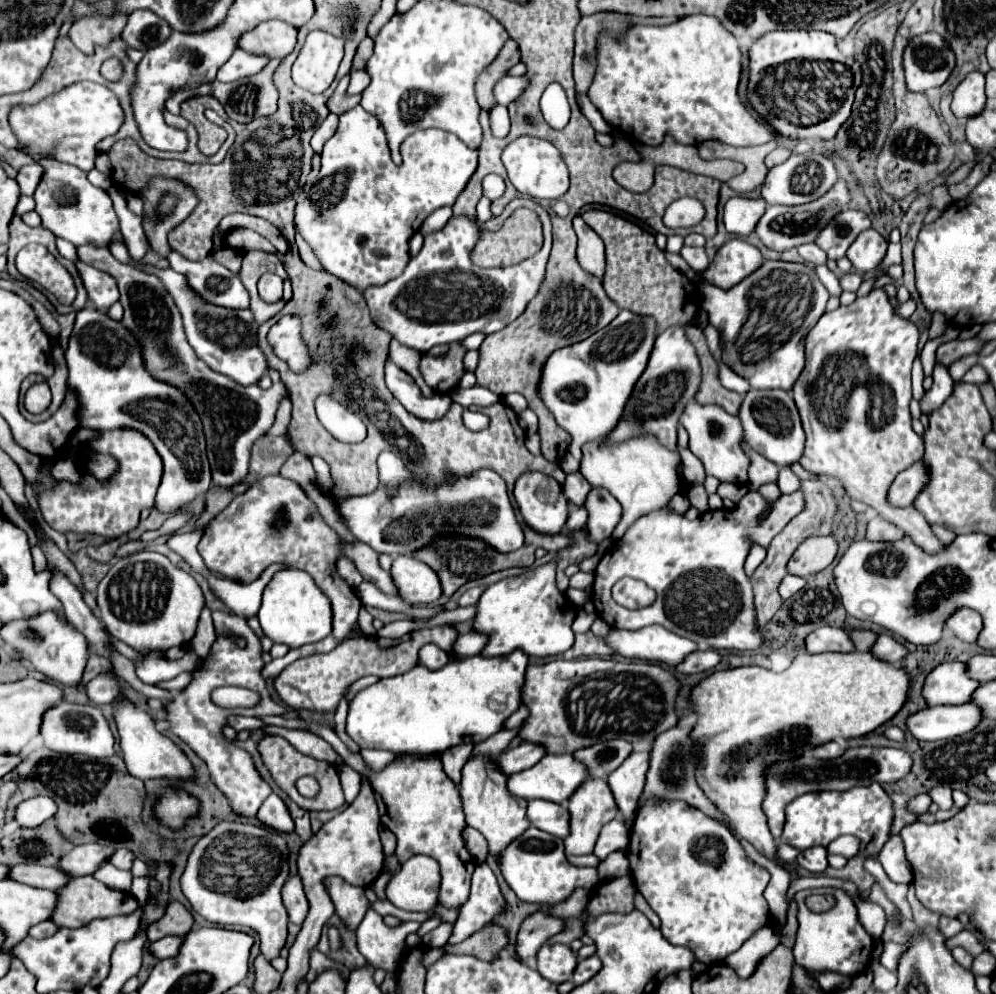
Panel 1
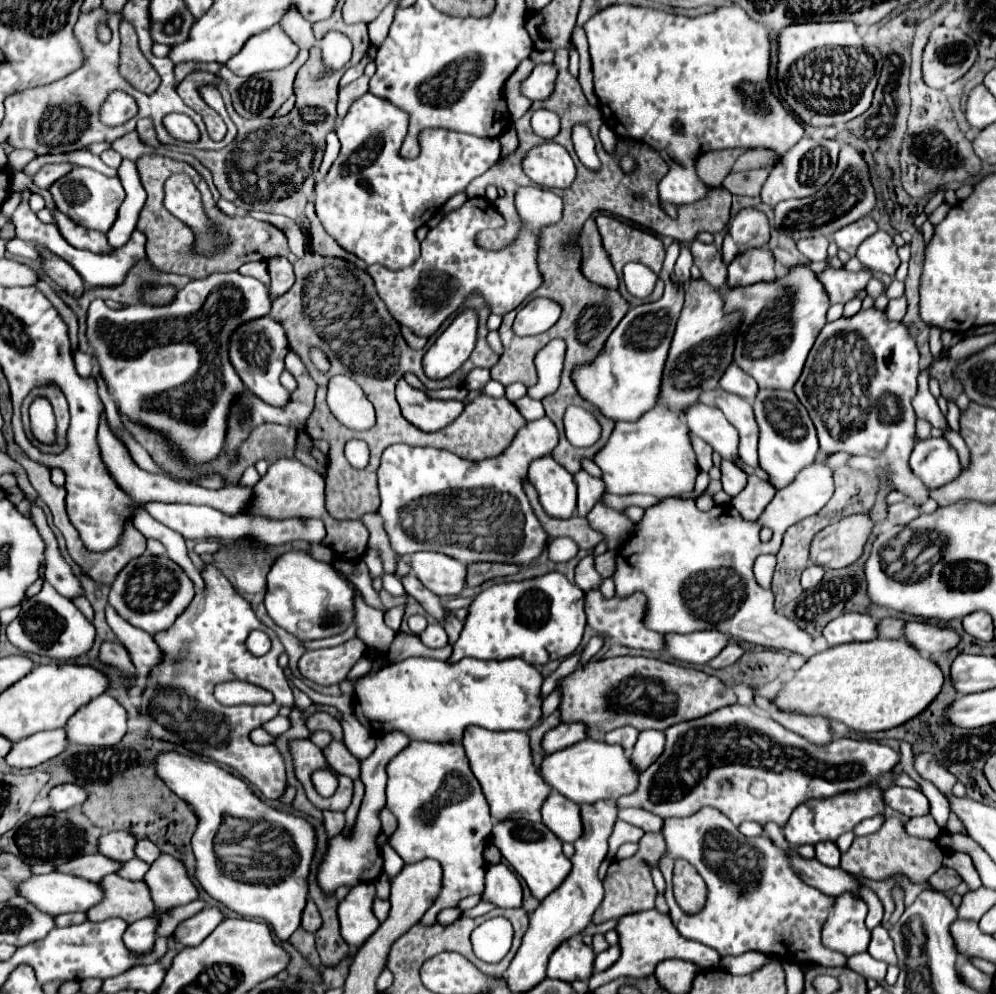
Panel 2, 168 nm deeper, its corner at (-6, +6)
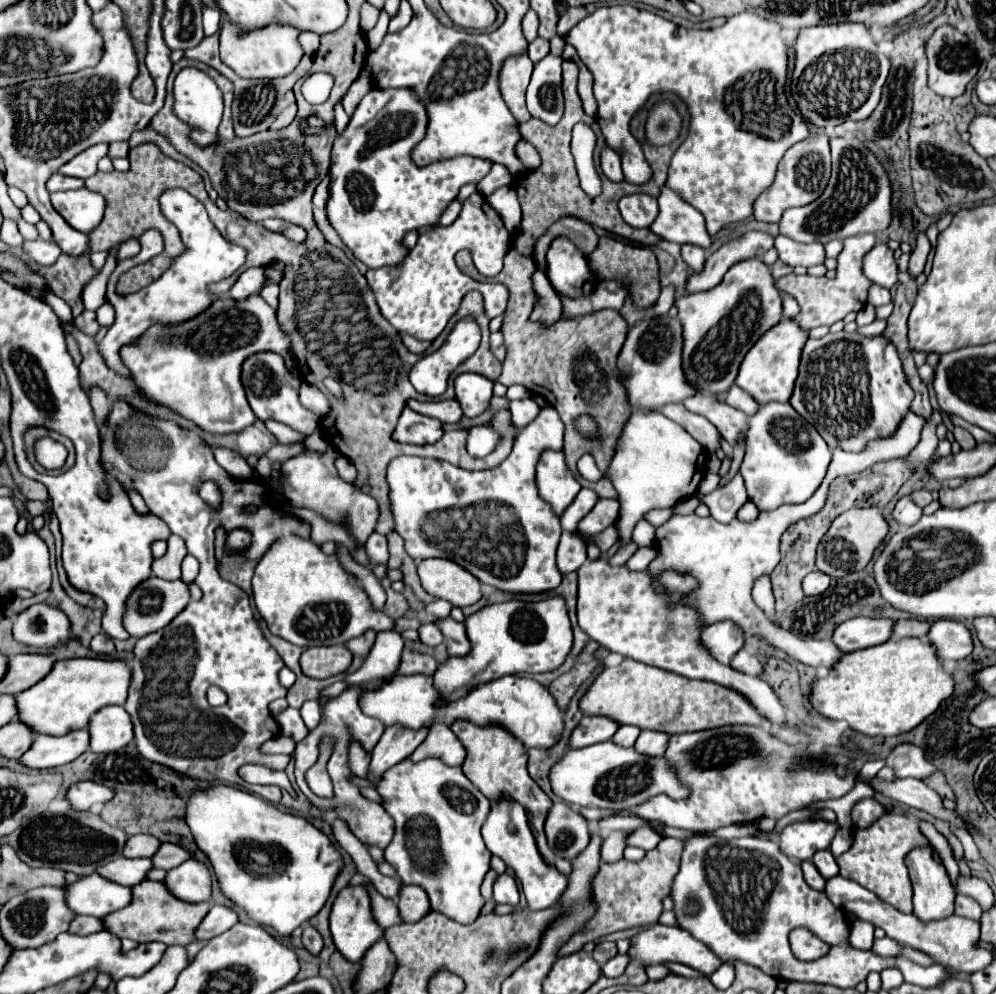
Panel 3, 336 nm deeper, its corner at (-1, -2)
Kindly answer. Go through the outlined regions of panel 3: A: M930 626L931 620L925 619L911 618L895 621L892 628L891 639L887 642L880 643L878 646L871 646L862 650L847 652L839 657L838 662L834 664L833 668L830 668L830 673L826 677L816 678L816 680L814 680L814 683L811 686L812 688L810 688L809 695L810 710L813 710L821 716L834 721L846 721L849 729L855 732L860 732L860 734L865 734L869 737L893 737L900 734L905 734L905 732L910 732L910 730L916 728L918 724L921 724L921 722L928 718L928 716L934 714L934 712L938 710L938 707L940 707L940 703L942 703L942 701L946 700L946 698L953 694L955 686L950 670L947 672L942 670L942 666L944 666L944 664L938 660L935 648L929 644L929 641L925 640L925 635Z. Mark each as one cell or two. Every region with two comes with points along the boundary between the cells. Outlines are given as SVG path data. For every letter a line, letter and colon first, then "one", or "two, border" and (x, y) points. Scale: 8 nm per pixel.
A: two, border (891, 639), (913, 636), (924, 639)

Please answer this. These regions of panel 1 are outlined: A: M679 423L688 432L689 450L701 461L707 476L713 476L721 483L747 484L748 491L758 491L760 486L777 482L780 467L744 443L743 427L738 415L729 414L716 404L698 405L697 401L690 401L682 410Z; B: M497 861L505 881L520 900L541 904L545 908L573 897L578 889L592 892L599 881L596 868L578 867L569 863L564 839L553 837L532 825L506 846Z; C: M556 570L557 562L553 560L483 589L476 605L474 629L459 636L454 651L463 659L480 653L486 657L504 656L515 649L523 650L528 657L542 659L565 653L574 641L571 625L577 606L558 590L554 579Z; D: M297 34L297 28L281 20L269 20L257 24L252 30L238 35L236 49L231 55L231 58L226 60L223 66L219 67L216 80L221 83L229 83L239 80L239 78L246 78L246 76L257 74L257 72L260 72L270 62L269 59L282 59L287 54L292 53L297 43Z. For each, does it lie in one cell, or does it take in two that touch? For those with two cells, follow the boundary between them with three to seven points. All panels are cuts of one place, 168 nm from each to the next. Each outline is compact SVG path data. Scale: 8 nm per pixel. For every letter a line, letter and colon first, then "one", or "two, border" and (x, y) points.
A: two, border (745, 444), (743, 449), (750, 459), (747, 470), (747, 483)
B: one
C: two, border (473, 629), (483, 631), (488, 636), (488, 641), (482, 652)
D: two, border (236, 49), (246, 50), (254, 54), (263, 54), (268, 59)

